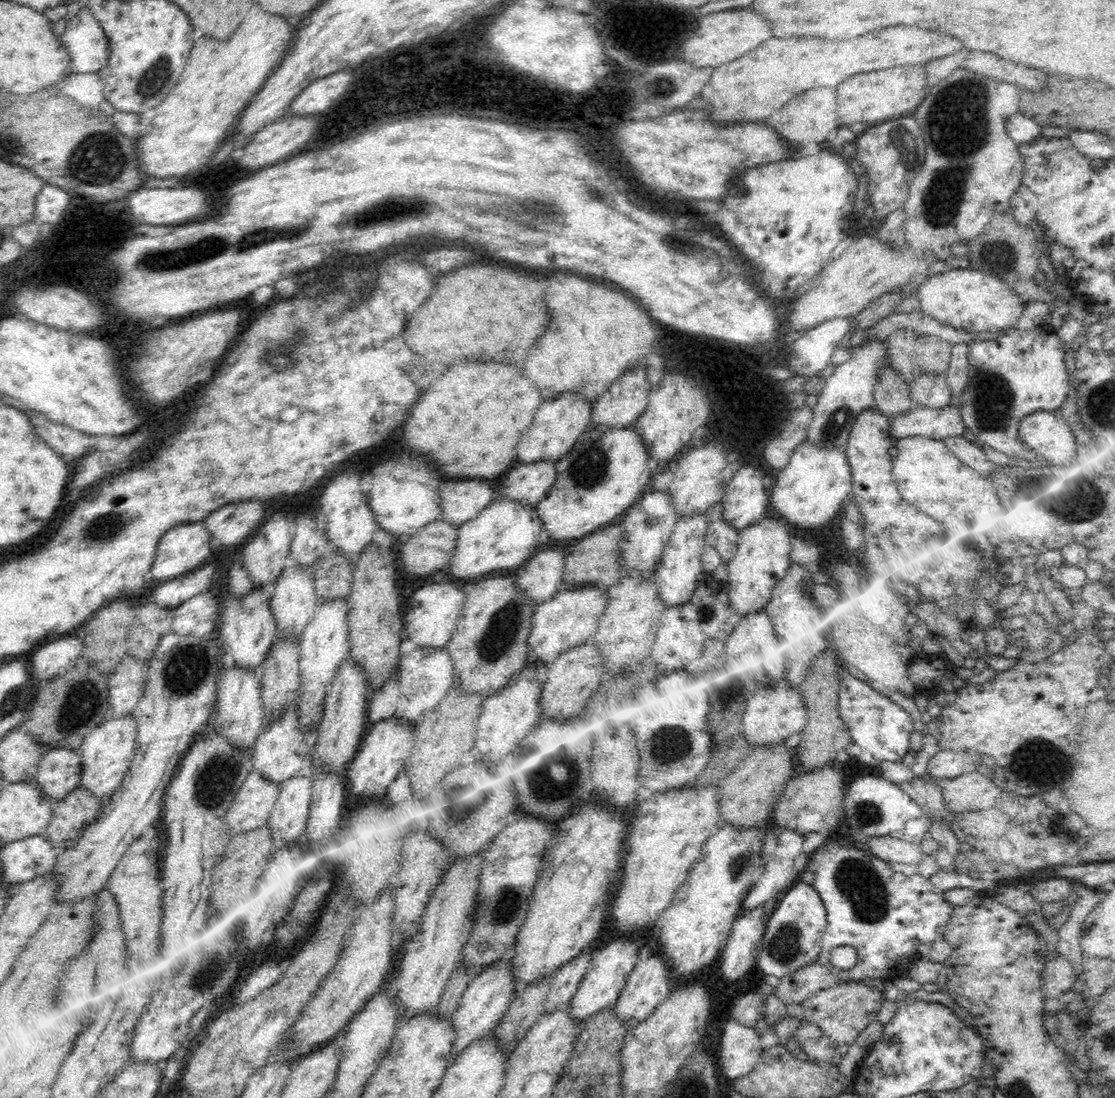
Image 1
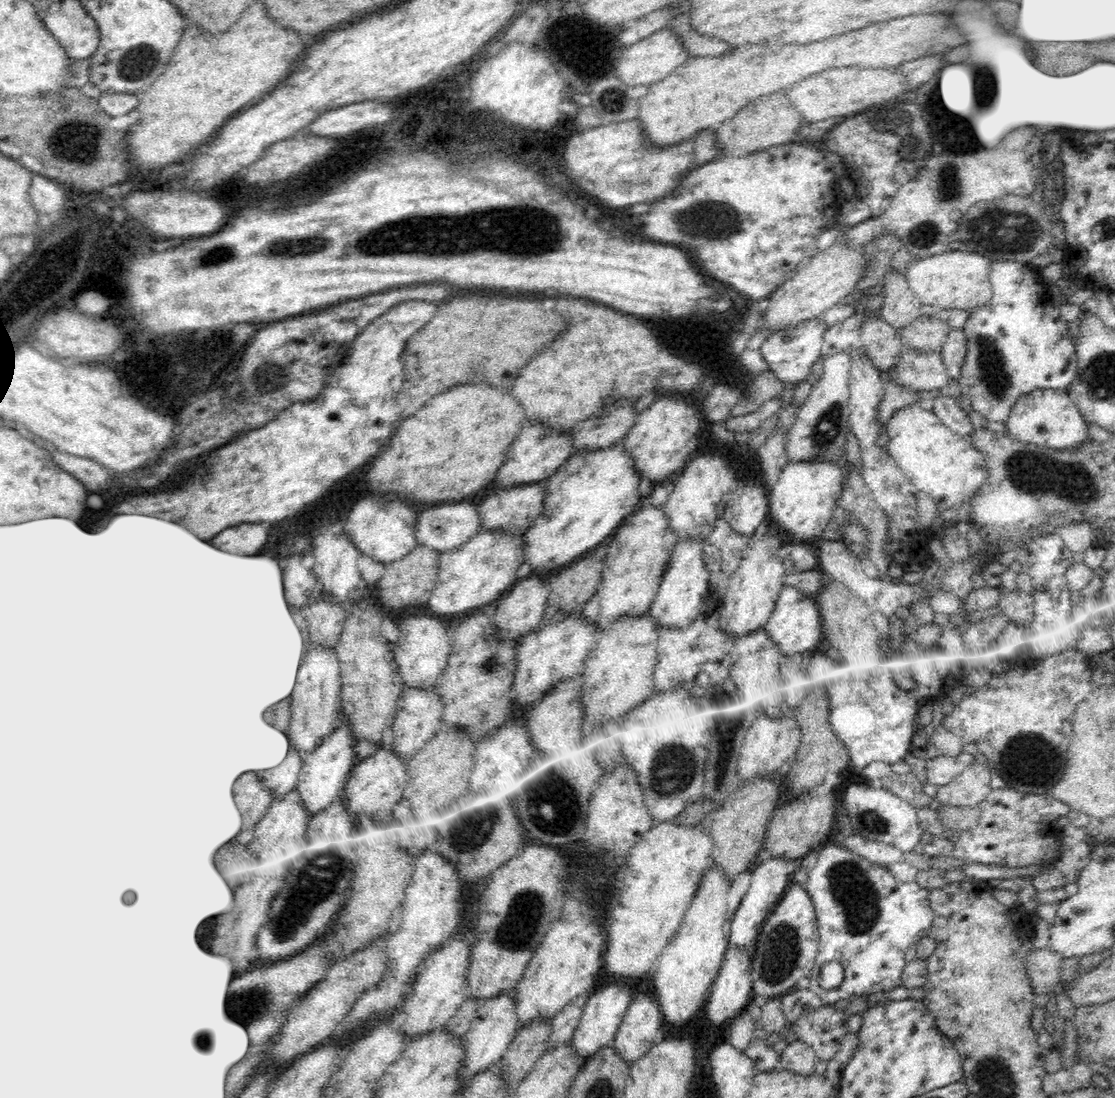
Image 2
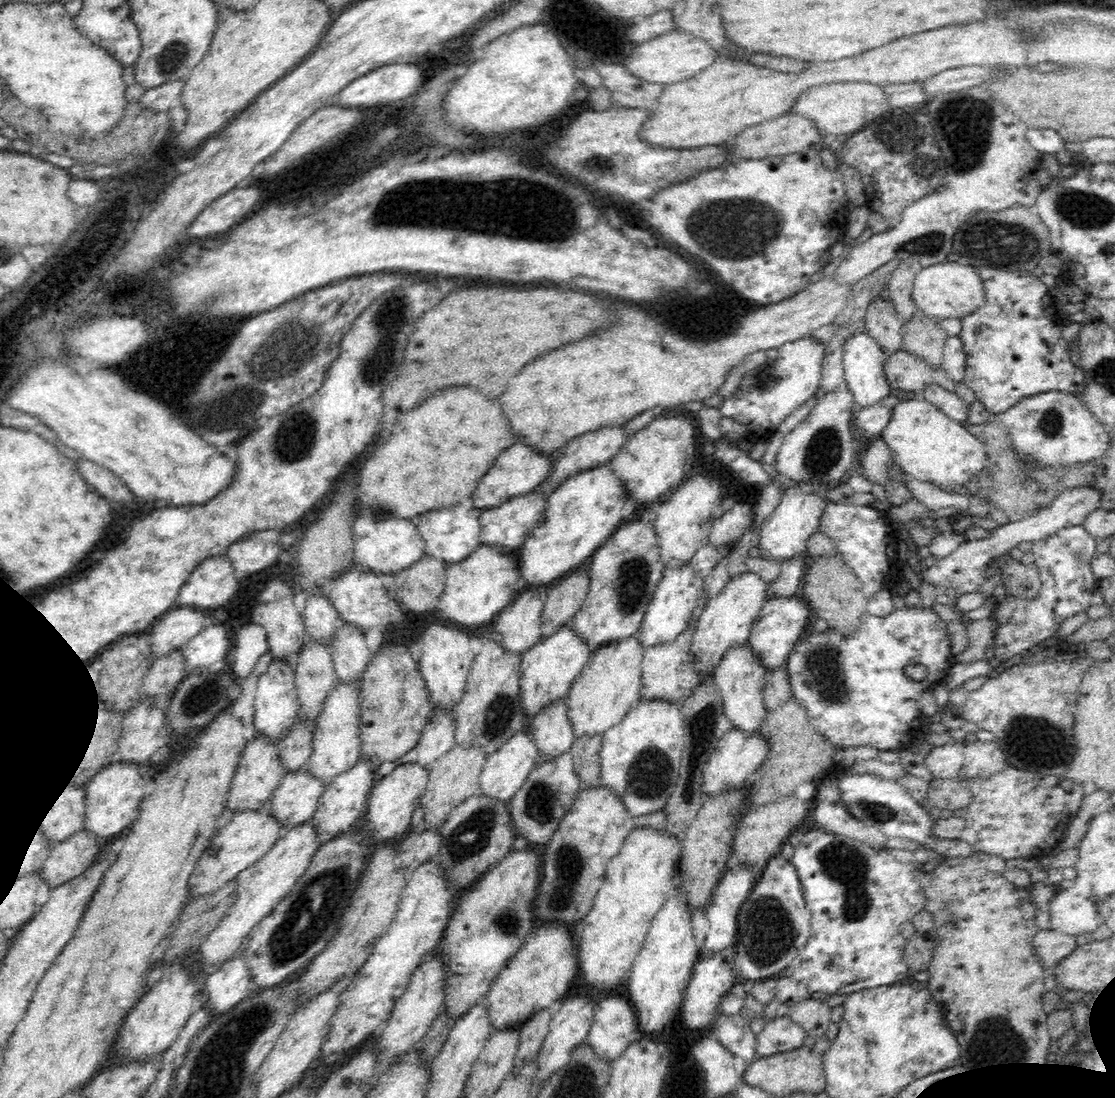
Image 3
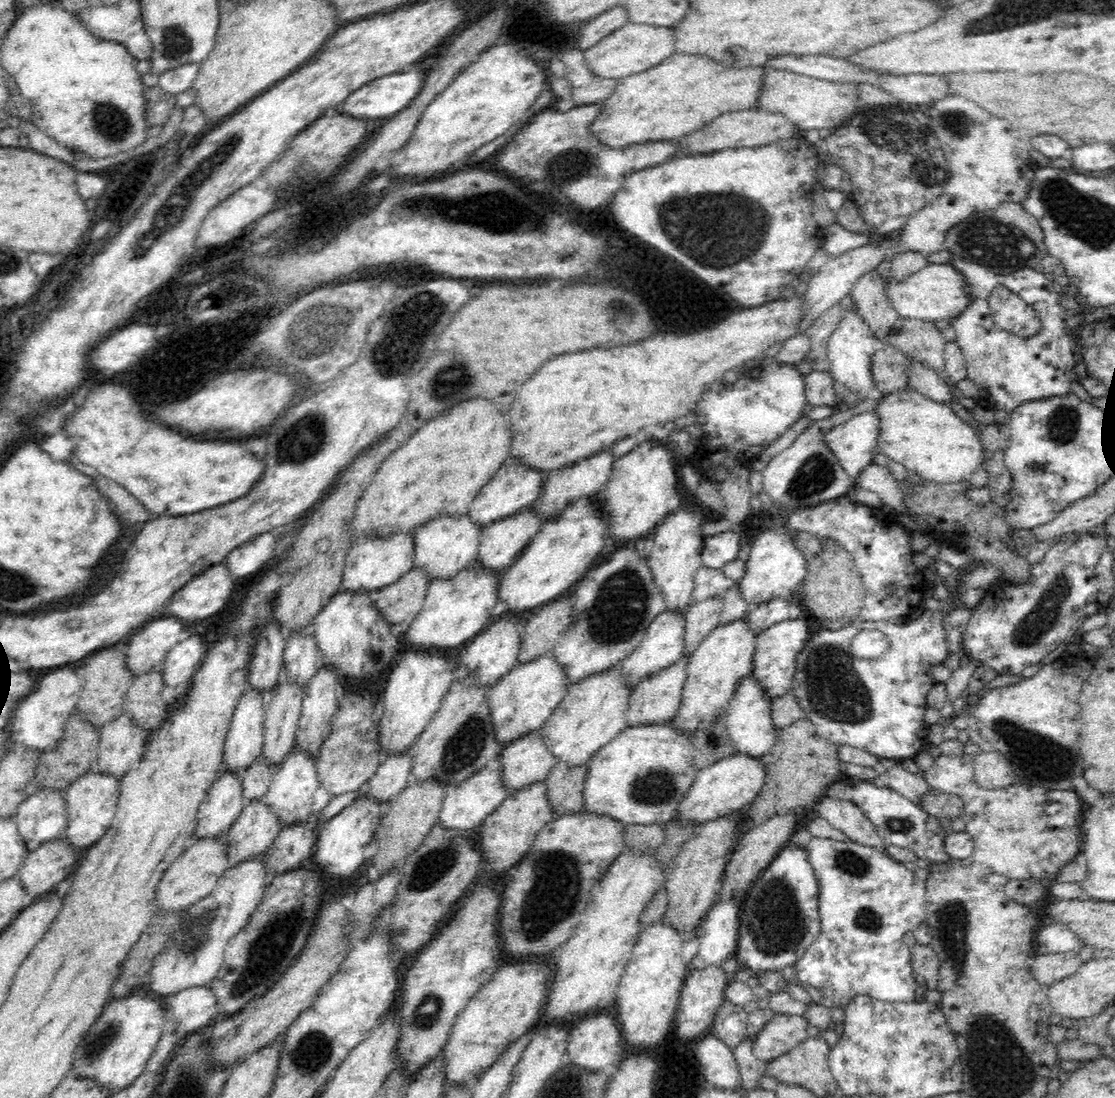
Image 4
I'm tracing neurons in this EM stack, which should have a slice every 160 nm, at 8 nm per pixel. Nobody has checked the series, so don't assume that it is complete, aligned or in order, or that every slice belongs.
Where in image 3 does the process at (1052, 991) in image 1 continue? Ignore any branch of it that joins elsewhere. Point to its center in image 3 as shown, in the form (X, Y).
(1051, 947)

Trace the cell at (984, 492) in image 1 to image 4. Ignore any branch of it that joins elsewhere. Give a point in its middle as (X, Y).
(931, 438)

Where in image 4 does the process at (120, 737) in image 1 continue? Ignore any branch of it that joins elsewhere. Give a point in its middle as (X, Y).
(92, 800)

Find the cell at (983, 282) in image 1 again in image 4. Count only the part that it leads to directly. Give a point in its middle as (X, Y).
(936, 294)

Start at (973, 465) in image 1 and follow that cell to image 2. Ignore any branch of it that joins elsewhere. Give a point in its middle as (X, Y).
(947, 408)

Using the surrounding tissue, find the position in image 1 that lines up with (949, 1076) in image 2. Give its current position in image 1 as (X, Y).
(969, 1072)

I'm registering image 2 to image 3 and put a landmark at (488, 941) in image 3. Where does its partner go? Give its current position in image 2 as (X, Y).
(497, 959)

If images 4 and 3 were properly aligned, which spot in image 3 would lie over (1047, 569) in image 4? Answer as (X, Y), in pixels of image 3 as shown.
(1037, 563)

